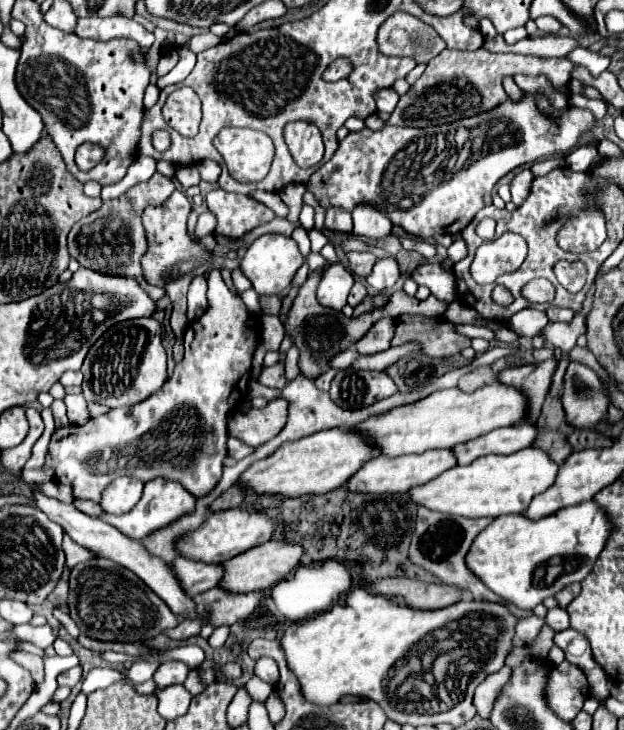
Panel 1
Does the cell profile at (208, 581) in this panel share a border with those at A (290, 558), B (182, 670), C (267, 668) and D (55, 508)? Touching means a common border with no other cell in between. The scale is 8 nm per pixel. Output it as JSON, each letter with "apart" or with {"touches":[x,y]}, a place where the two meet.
{"A":{"touches":[221,574]},"B":"apart","C":"apart","D":{"touches":[178,581]}}

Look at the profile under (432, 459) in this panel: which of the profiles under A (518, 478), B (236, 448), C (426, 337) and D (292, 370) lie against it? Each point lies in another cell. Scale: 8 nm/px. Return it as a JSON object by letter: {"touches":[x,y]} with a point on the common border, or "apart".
{"A":{"touches":[431,479]},"B":"apart","C":"apart","D":"apart"}

